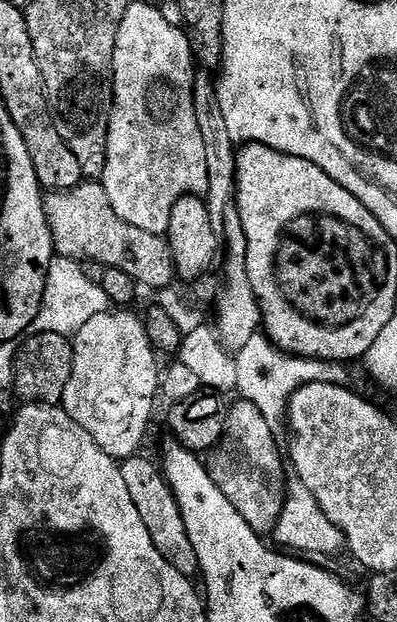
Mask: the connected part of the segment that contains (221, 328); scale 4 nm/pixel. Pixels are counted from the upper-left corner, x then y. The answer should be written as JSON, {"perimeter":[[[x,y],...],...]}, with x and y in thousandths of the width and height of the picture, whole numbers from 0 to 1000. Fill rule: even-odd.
{"perimeter":[[[584,325],[572,330],[557,373],[567,387],[567,413],[562,421],[562,468],[552,473],[552,487],[542,492],[539,529],[552,539],[557,553],[572,563],[599,566],[617,559],[640,537],[655,535],[662,503],[652,482],[637,469],[637,457],[627,457],[625,387],[617,386],[615,360],[607,355],[605,338]],[[572,408],[572,416],[569,415]]]}

